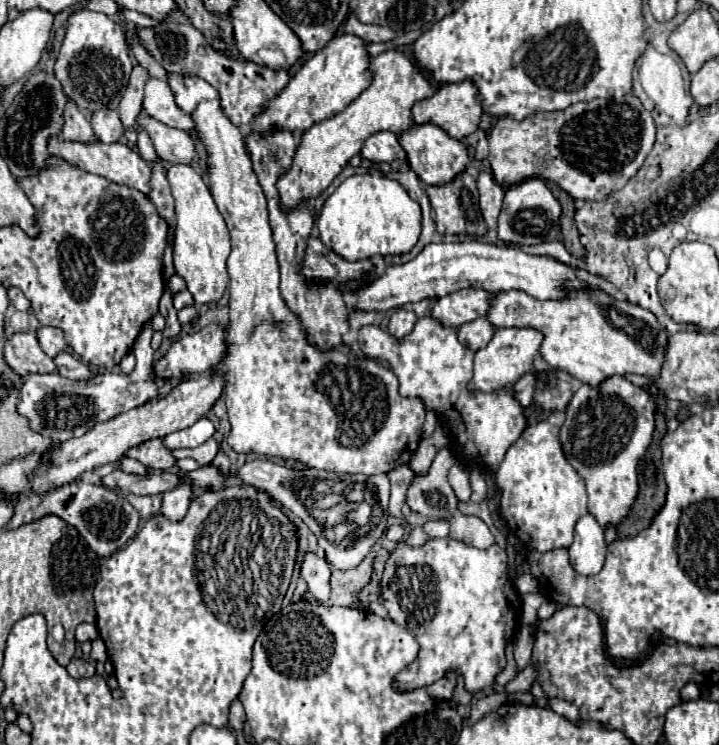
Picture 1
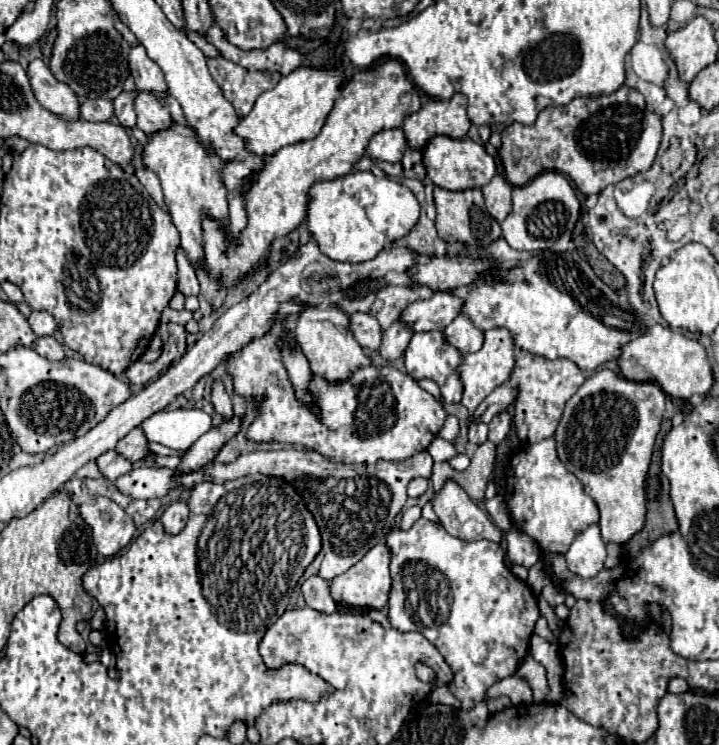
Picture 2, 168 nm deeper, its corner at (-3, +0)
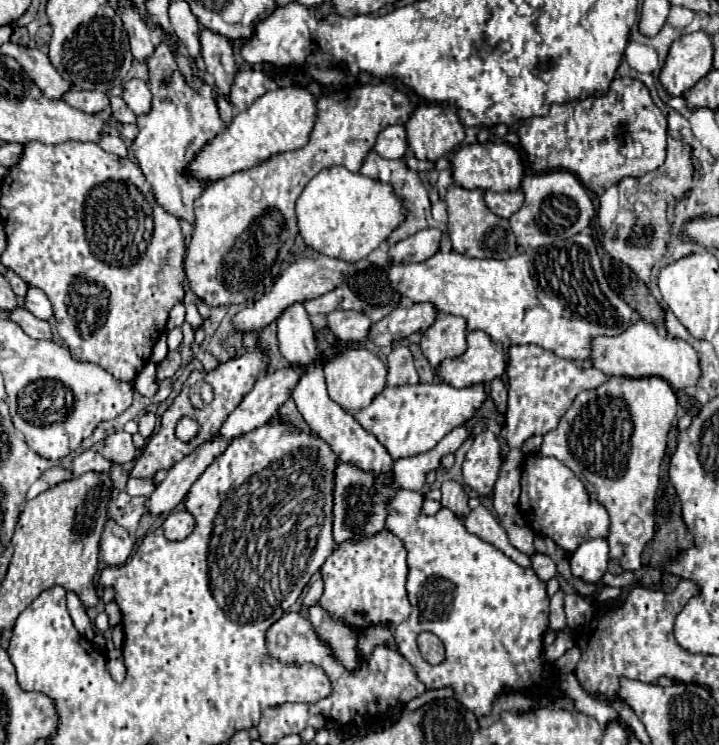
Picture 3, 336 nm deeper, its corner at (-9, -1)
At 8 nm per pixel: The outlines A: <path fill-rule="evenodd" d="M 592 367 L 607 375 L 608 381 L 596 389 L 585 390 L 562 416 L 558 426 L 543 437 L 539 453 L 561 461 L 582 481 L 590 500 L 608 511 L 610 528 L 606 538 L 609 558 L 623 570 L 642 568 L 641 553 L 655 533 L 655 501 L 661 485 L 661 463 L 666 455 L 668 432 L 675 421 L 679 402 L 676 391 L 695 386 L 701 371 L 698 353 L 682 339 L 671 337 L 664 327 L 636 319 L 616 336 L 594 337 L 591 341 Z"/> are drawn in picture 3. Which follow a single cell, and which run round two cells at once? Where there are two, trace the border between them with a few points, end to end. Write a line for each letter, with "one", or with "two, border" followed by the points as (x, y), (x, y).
A: two, border (609, 377), (611, 375), (633, 377), (661, 376), (675, 391)

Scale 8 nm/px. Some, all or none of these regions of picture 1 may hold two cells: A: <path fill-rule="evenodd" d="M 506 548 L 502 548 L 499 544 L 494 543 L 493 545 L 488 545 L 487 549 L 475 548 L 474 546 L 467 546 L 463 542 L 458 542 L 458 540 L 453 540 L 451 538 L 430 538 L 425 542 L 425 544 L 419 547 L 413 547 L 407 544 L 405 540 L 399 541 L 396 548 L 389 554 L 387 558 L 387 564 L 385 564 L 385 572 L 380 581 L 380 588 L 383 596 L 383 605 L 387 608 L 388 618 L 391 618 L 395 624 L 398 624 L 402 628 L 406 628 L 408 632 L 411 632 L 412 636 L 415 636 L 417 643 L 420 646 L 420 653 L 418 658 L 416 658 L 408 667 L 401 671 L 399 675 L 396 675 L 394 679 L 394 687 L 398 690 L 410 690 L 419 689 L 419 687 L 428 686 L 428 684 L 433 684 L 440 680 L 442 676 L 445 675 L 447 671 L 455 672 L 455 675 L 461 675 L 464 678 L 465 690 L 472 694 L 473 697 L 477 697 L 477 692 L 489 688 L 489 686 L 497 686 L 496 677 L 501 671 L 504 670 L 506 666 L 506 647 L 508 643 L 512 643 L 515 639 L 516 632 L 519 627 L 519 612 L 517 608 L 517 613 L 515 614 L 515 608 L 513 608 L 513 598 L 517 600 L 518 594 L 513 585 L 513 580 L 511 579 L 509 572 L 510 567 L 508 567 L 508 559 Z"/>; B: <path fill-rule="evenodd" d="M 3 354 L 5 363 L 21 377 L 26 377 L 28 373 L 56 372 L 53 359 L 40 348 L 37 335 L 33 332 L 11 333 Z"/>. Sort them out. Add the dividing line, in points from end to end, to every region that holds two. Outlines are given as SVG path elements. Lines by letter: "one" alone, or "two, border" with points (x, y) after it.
A: one
B: one

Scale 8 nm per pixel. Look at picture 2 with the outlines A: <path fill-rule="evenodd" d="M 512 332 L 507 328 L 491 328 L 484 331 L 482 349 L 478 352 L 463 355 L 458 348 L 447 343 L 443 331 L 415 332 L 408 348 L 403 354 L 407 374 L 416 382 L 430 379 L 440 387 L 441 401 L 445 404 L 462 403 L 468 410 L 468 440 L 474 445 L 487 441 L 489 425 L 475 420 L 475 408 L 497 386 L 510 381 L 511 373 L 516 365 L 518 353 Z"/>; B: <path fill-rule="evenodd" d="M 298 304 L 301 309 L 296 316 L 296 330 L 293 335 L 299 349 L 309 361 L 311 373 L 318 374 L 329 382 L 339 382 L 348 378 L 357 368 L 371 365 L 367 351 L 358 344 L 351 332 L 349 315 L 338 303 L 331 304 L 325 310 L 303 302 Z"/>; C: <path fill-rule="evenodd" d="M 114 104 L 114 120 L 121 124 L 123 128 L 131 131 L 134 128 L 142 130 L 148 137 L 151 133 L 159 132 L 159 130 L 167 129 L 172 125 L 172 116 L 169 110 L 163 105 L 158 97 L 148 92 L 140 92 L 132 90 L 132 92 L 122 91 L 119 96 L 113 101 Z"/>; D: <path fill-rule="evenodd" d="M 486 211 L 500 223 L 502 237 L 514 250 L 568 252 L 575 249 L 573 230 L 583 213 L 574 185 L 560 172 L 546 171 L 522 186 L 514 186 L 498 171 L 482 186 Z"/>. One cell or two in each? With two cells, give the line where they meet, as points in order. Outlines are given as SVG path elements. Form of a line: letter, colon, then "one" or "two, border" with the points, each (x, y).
A: two, border (464, 355), (461, 364), (457, 368), (462, 385), (461, 401)
B: one
C: two, border (137, 91), (133, 98), (137, 126)
D: two, border (512, 187), (510, 192), (511, 208), (507, 216), (500, 223)

